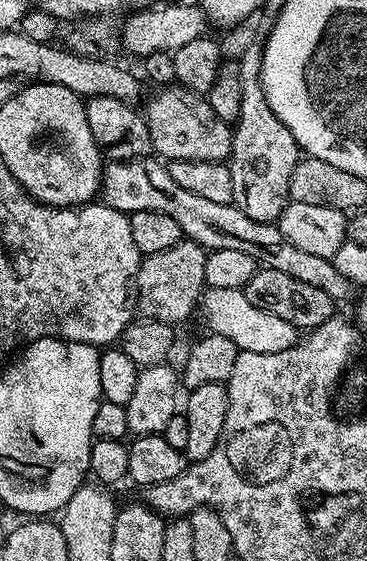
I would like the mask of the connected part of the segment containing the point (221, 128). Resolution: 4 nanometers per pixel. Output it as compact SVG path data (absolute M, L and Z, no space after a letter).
M164 86L148 100L146 119L150 126L150 142L152 151L157 157L165 161L193 160L194 162L225 163L232 155L232 130L233 125L222 122L214 110L210 110L210 102L199 92L192 92L188 88L179 86Z

